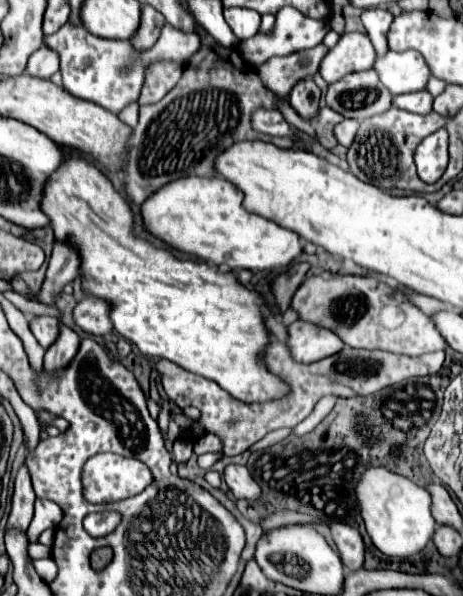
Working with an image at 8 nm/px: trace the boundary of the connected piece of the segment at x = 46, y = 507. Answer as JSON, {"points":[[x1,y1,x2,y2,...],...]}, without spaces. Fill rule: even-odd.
{"points":[[37,499,35,501,35,517,33,517,29,531,27,531,29,541,35,543,41,531,45,531,49,527,57,527,61,517,63,517,63,511,57,503,53,503,49,499]]}

